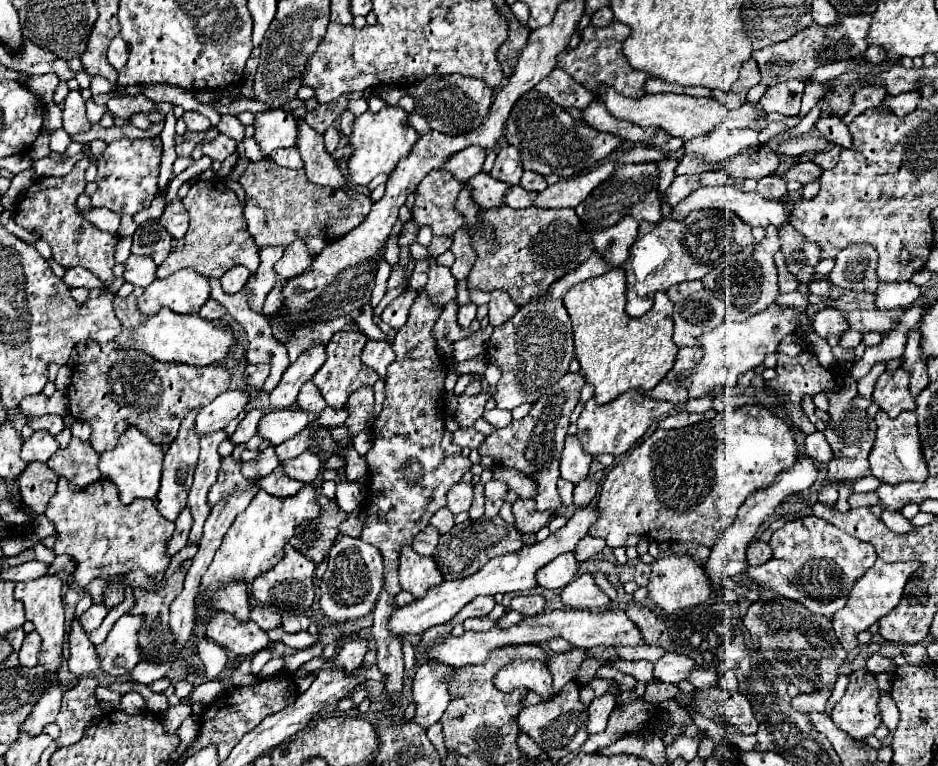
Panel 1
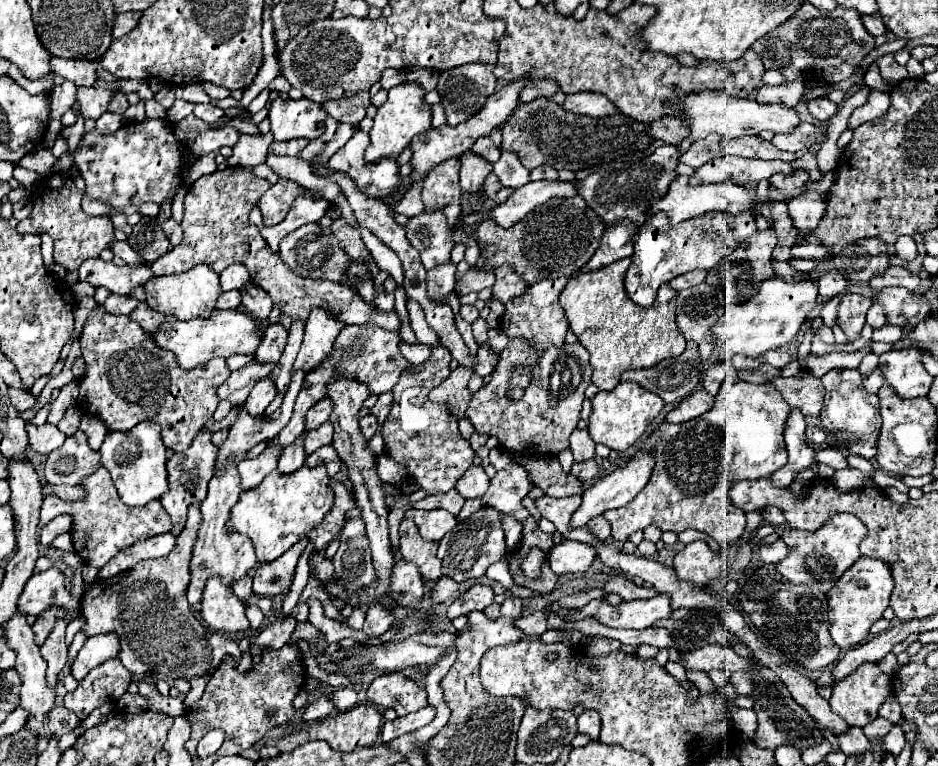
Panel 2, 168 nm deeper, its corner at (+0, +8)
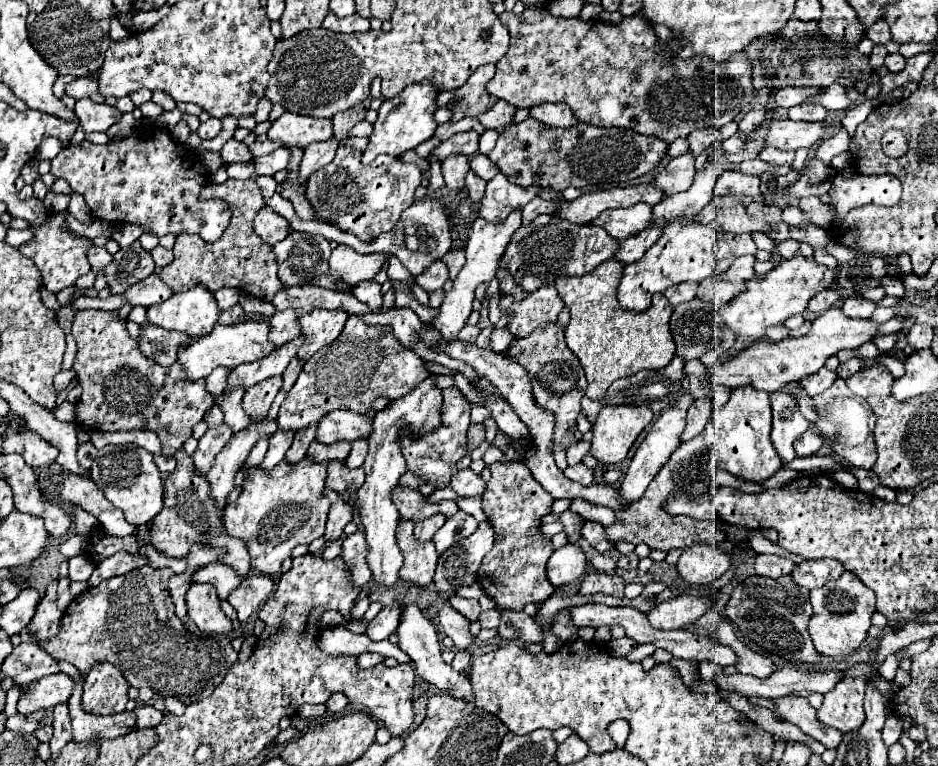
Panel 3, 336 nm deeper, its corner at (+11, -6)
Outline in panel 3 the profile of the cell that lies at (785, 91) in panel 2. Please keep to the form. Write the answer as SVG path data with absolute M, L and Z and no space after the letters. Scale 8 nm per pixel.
M752 109L752 111L748 111L746 115L744 115L744 119L738 123L738 127L740 127L740 131L754 131L758 125L760 125L760 121L764 119L764 109Z

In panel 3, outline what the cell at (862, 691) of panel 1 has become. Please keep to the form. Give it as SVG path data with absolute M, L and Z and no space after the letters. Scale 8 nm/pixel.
M844 677L834 691L824 695L824 703L818 709L820 723L834 727L842 733L854 731L864 723L864 689L866 677Z

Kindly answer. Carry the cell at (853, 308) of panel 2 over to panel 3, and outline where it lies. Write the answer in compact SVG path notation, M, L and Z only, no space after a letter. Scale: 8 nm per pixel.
M852 295L842 305L842 311L848 317L854 317L854 319L868 319L868 317L872 317L874 309L876 309L876 303L864 299L862 295Z

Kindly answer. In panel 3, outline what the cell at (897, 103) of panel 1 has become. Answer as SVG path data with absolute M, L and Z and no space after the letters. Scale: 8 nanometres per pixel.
M840 127L840 133L836 133L836 135L830 137L830 139L824 139L824 141L820 143L820 147L816 149L816 157L822 159L824 163L830 163L834 155L838 155L838 153L842 153L842 151L848 149L848 143L850 143L850 137L848 137L846 129Z

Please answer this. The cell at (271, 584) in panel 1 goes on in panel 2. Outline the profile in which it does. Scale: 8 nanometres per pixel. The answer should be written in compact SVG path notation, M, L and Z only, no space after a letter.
M307 537L297 541L289 551L285 551L277 561L263 563L255 569L253 575L253 593L259 597L275 597L275 595L287 595L293 583L297 561L307 547Z

